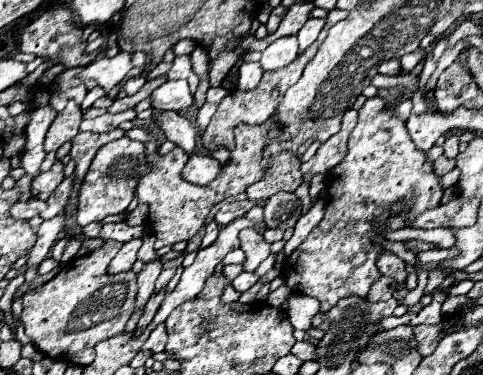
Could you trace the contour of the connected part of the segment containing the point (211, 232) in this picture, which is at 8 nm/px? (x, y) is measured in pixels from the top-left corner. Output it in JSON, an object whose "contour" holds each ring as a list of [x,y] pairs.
{"contour":[[[210,221],[210,223],[206,225],[206,235],[202,237],[202,245],[200,245],[200,247],[212,245],[212,243],[216,241],[216,237],[218,237],[218,231],[220,231],[220,227],[216,225],[216,221]]]}

